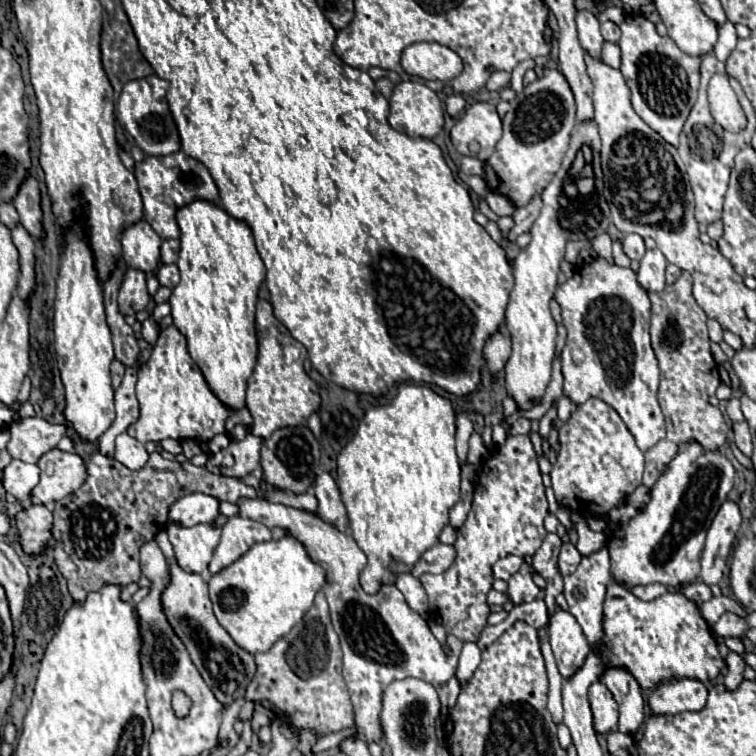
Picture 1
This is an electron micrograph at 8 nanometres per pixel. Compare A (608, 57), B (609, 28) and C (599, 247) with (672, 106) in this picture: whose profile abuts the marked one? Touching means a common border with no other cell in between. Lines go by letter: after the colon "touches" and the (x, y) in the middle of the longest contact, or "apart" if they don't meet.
A: touches (620, 55)
B: touches (620, 33)
C: apart

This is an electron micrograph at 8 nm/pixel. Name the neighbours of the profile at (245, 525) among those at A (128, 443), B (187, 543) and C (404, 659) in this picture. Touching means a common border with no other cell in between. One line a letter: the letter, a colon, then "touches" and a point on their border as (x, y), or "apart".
A: apart
B: touches (212, 554)
C: touches (255, 520)

